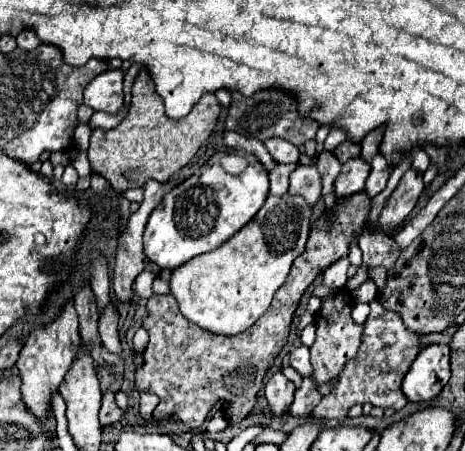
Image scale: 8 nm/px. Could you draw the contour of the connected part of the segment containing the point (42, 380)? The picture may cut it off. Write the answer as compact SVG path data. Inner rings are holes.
M69 300L63 306L61 314L51 324L45 324L41 328L35 328L29 334L25 346L21 348L19 360L17 360L17 370L19 370L21 378L23 378L23 384L21 384L23 402L29 404L29 408L33 408L39 418L45 420L45 412L47 412L47 408L51 404L51 394L63 382L63 376L69 370L79 344L81 344L79 320L77 320L77 312L73 308L73 302Z

